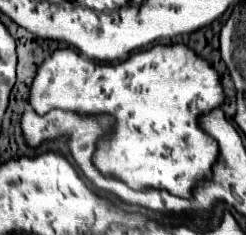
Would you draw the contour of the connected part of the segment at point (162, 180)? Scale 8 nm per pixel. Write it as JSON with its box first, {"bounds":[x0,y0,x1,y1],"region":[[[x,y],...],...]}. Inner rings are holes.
{"bounds":[30,46,224,198],"region":[[[152,46],[148,50],[140,50],[116,64],[96,64],[90,58],[80,56],[72,48],[56,50],[38,70],[38,76],[30,88],[30,104],[38,114],[46,114],[54,108],[74,110],[80,114],[94,114],[104,110],[116,118],[116,134],[108,140],[100,140],[94,164],[100,172],[122,178],[132,188],[164,188],[174,196],[190,198],[194,182],[210,174],[210,166],[218,158],[218,144],[204,134],[196,118],[202,112],[218,108],[224,102],[220,76],[208,62],[196,56],[190,48],[176,46]]]}

